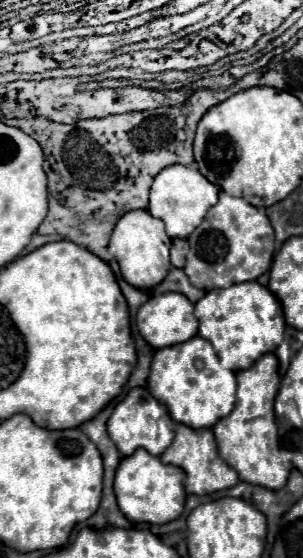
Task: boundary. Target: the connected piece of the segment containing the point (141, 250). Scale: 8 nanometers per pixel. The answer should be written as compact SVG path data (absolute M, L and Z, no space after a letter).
M132 210L126 212L118 224L114 226L112 238L110 238L110 254L118 260L120 272L128 284L140 290L150 290L164 276L170 272L170 238L164 232L164 222L160 218L154 218L148 210Z

